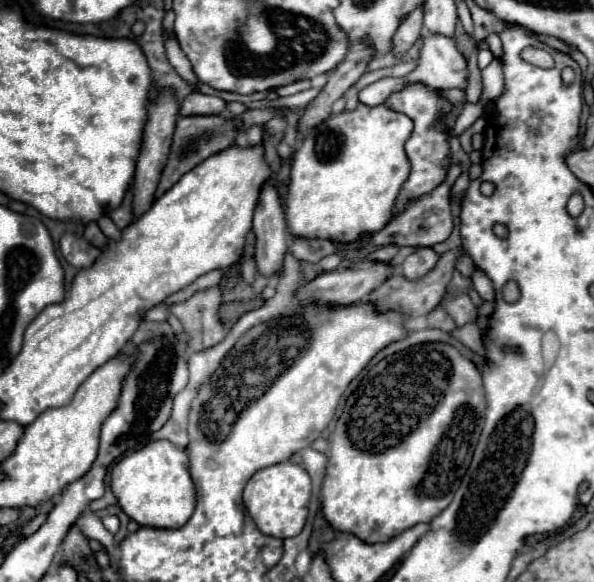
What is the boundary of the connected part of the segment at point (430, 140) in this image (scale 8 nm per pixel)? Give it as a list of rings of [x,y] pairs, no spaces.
[[[414,82],[414,84],[406,84],[402,90],[390,94],[386,98],[384,106],[394,110],[394,112],[410,116],[410,120],[414,122],[414,130],[412,130],[410,138],[406,140],[406,146],[404,146],[406,156],[408,156],[408,160],[412,164],[410,176],[402,184],[402,190],[400,190],[400,194],[396,198],[394,208],[392,208],[394,216],[398,216],[400,212],[406,210],[406,206],[410,202],[414,202],[416,198],[422,198],[424,194],[432,192],[436,186],[440,186],[446,180],[452,152],[450,152],[450,134],[446,132],[446,124],[442,122],[442,118],[452,114],[454,104],[448,98],[444,98],[440,94],[440,90],[430,90],[422,82]]]

